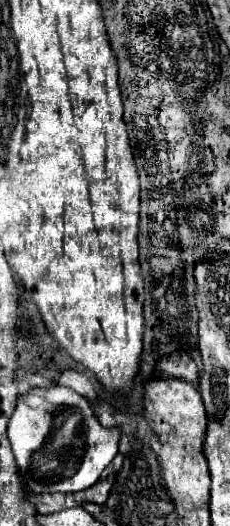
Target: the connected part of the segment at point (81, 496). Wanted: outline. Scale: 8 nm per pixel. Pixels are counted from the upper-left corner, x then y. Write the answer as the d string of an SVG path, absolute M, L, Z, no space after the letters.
M111 475L109 479L97 481L93 487L89 487L89 489L85 489L85 491L81 491L81 493L75 493L77 503L79 503L79 501L89 501L89 503L99 503L99 505L105 503L105 499L107 499L113 483L115 483L115 475Z

